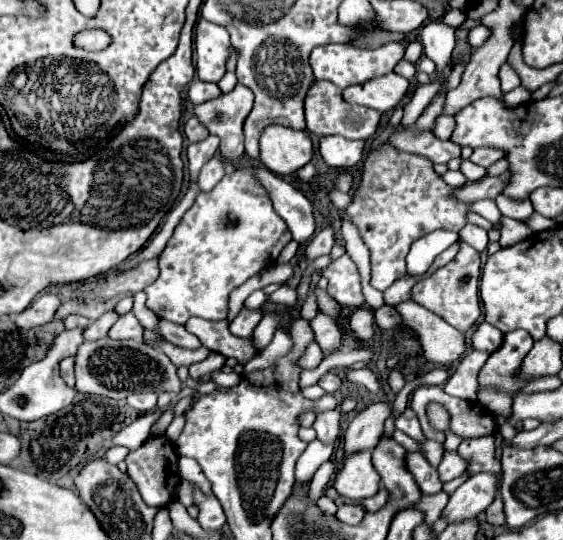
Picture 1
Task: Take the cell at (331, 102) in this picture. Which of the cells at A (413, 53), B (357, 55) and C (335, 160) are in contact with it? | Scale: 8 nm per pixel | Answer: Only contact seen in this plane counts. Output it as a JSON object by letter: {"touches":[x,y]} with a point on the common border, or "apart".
{"A":"apart","B":{"touches":[330,81]},"C":{"touches":[342,136]}}

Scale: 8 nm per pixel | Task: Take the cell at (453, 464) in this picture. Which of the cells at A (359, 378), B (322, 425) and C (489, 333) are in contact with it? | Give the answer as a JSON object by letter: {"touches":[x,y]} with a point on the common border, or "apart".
{"A":"apart","B":"apart","C":"apart"}

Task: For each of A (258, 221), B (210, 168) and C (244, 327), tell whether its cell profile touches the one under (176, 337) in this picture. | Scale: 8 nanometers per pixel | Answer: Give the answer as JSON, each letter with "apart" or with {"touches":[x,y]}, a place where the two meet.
{"A":{"touches":[172,321]},"B":"apart","C":"apart"}

